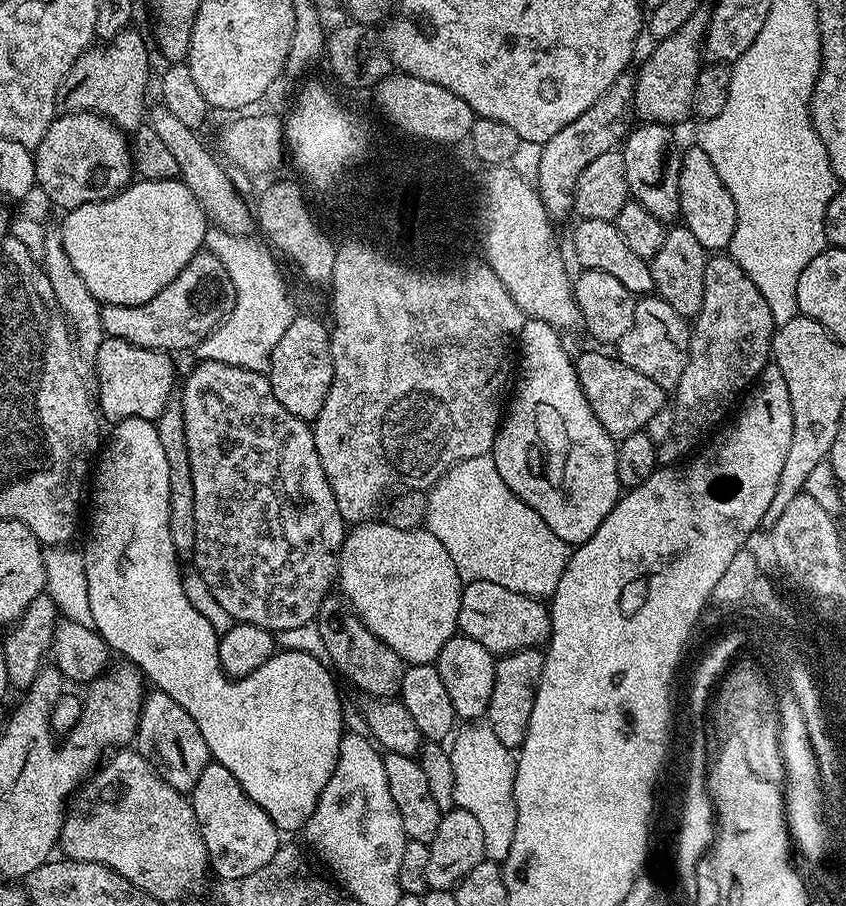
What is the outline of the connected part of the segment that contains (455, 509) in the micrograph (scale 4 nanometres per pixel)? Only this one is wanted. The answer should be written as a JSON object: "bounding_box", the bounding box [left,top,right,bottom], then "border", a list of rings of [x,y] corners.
{"bounding_box":[427,455,570,598],"border":[[[491,455],[453,464],[427,493],[428,531],[446,546],[461,581],[498,582],[523,596],[551,598],[568,565],[570,546],[502,482]]]}

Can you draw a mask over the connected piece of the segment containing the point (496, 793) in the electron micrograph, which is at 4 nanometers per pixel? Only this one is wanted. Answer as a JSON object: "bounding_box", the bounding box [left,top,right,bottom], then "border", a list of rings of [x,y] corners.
{"bounding_box":[450,722,517,862],"border":[[[472,722],[462,728],[455,733],[450,744],[450,762],[454,766],[455,807],[470,810],[470,814],[474,814],[474,819],[482,829],[482,839],[486,841],[485,857],[502,862],[510,854],[508,774],[516,774],[517,757],[513,749],[498,742],[494,730],[487,722]]]}

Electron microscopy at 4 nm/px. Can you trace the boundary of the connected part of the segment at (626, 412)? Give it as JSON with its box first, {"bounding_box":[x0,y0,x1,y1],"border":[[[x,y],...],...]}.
{"bounding_box":[575,350,666,441],"border":[[[596,350],[600,352],[584,352],[579,357],[575,357],[576,373],[578,374],[578,382],[582,386],[582,394],[586,394],[586,402],[590,402],[590,410],[594,410],[594,418],[598,418],[598,422],[602,422],[602,426],[617,441],[625,440],[630,434],[635,432],[643,432],[647,429],[650,418],[654,418],[654,414],[658,414],[658,410],[666,407],[666,389],[658,386],[658,382],[654,382],[651,378],[646,378],[646,374],[638,374],[638,370],[633,370],[631,366],[626,366],[626,362],[622,362],[615,355],[609,354],[607,351]]]}

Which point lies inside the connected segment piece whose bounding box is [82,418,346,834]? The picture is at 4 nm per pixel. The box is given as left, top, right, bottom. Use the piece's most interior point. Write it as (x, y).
(278, 730)

